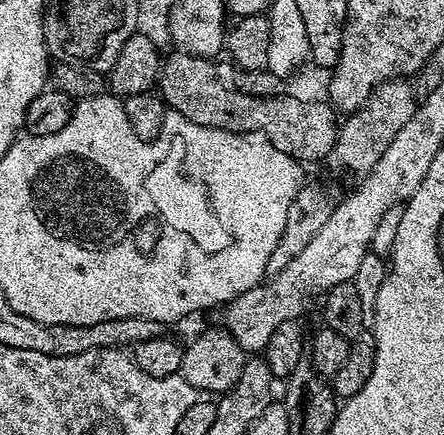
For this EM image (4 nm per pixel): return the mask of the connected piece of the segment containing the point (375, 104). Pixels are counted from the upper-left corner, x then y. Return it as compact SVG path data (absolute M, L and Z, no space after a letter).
M402 79L383 81L370 93L369 99L341 122L333 150L326 158L327 164L336 169L346 169L357 175L367 174L378 163L392 143L394 136L415 113L417 100L413 86Z

